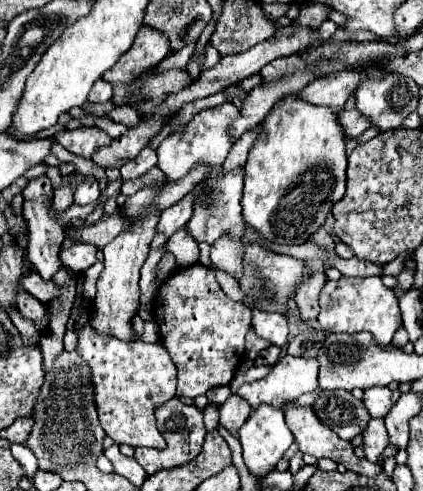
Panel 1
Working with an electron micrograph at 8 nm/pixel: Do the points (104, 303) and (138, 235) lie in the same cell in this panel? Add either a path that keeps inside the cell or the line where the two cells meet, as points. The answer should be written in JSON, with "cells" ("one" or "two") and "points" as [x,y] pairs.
{"cells":"one","points":[[111,292],[120,270]]}

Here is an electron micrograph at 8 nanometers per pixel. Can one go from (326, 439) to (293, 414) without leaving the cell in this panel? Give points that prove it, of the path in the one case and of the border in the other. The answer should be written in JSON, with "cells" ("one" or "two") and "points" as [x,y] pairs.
{"cells":"one","points":[[309,428]]}

